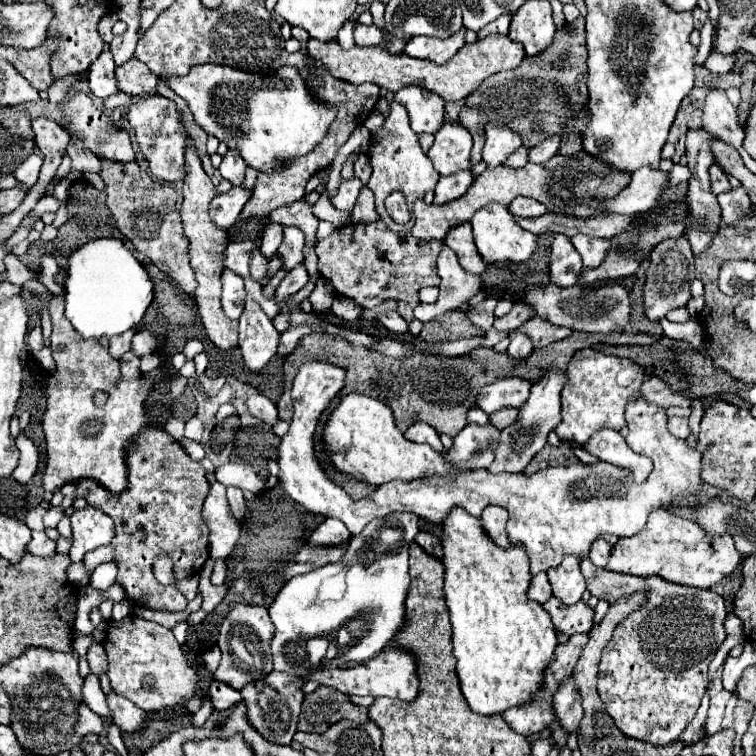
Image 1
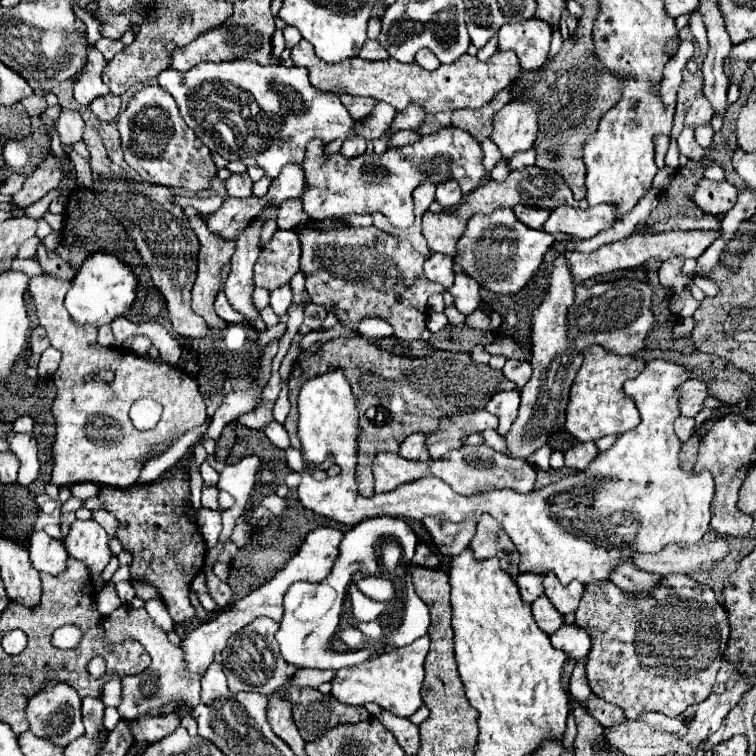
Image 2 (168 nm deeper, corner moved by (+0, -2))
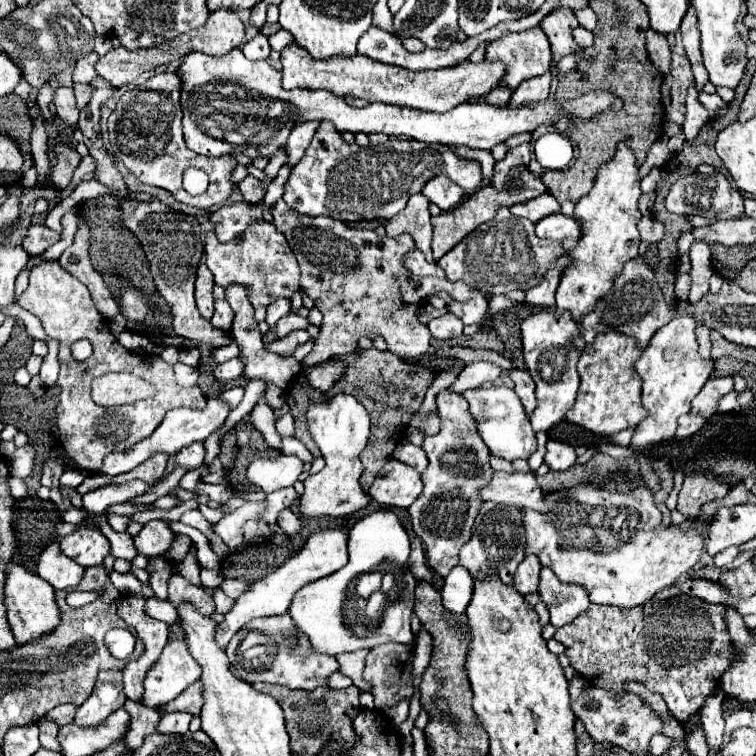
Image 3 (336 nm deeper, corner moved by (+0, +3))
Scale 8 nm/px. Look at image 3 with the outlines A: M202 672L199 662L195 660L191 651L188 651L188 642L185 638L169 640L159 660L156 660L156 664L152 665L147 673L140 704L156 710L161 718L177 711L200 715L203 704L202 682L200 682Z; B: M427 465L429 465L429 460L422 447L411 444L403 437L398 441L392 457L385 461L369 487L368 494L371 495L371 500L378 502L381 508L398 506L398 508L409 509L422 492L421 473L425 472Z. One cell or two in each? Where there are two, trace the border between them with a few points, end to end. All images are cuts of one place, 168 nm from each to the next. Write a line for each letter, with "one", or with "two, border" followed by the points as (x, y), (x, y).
A: two, border (199, 681), (191, 683), (169, 702), (163, 703), (154, 709)
B: two, border (391, 457), (409, 463), (420, 473)

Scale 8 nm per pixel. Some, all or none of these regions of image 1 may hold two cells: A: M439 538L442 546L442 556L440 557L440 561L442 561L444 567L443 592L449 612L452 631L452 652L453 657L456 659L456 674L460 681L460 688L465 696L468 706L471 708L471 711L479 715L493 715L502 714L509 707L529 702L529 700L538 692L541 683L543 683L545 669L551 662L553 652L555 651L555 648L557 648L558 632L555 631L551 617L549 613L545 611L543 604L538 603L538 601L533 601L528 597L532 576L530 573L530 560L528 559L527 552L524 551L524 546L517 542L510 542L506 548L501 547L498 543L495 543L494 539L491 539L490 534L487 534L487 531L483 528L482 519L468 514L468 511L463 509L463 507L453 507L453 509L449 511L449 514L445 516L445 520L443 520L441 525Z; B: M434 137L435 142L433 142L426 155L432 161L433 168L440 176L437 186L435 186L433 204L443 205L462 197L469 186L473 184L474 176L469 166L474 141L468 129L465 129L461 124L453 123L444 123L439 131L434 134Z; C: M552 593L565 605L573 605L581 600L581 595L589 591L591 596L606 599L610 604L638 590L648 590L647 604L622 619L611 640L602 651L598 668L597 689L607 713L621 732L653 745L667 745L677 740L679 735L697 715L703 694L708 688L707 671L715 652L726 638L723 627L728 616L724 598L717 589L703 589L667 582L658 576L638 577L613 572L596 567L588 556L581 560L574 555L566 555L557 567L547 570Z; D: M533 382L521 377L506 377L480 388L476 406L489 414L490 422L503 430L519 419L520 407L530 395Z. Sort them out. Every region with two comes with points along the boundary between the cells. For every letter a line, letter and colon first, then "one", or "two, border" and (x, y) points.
A: one
B: two, border (468, 168), (454, 172), (440, 176)
C: two, border (580, 560), (579, 568), (585, 581), (586, 589)
D: two, border (519, 408), (507, 406), (498, 408), (489, 414)

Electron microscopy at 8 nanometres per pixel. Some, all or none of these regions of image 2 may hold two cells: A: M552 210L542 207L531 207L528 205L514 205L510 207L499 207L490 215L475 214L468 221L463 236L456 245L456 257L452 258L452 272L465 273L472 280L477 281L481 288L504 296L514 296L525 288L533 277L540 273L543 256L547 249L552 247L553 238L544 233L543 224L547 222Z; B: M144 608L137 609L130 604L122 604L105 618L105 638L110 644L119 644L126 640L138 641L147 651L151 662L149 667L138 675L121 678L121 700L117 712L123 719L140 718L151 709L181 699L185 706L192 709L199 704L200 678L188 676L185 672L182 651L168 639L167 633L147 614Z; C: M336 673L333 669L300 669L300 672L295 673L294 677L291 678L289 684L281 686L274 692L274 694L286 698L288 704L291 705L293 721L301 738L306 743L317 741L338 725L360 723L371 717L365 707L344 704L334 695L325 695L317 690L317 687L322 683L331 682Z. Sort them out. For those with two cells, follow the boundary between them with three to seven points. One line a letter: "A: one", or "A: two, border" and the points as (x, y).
A: two, border (513, 208), (512, 212), (524, 224), (541, 230)
B: one
C: two, border (289, 683), (303, 686), (316, 688)

